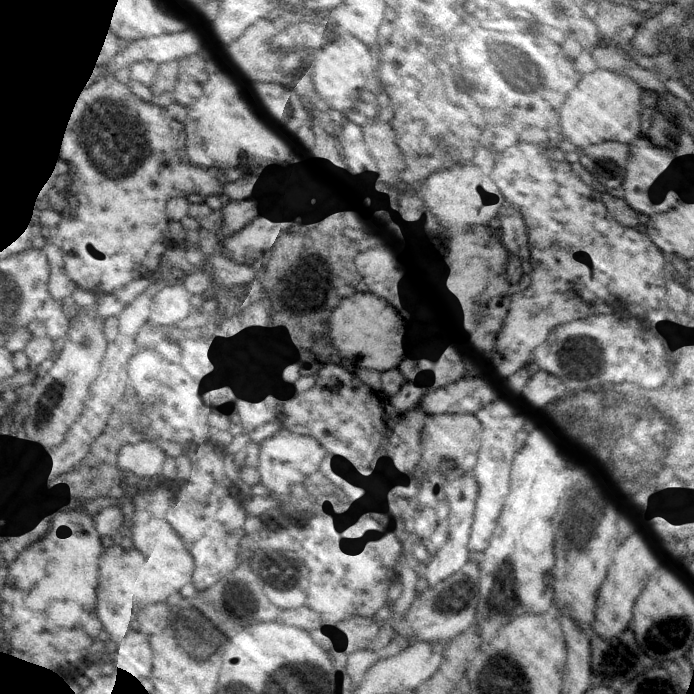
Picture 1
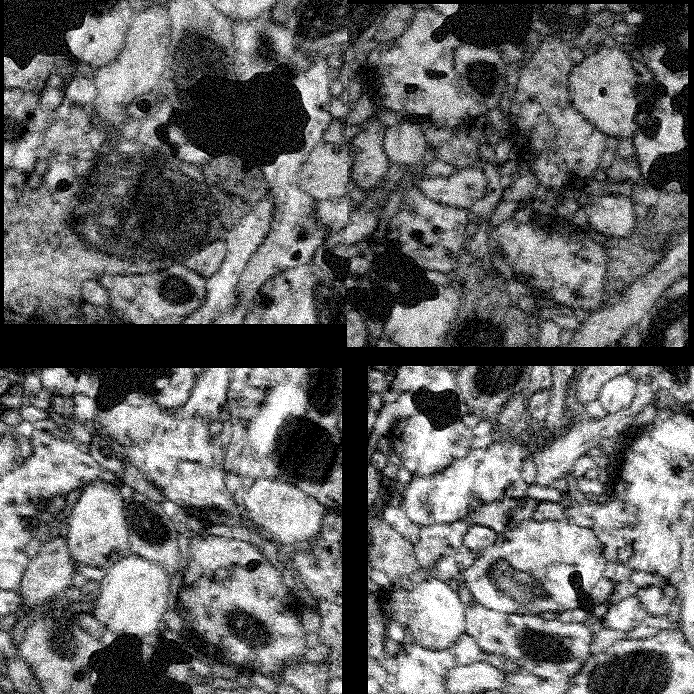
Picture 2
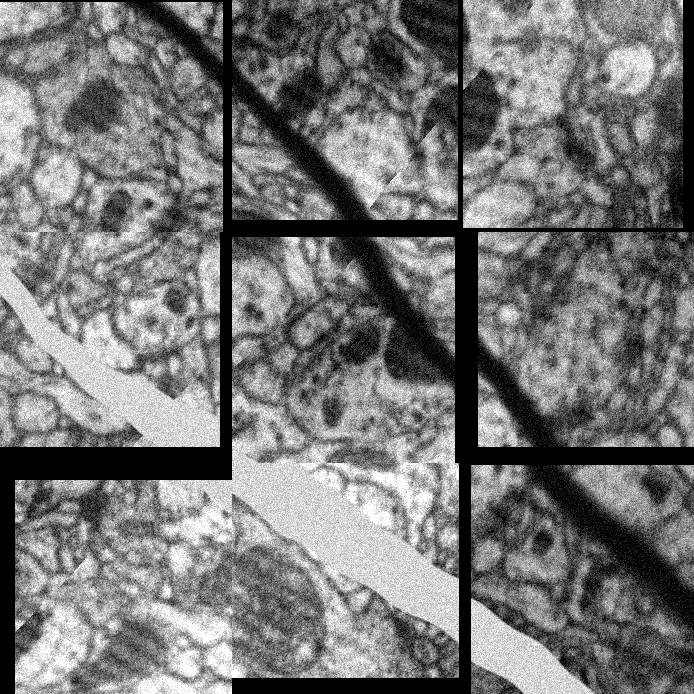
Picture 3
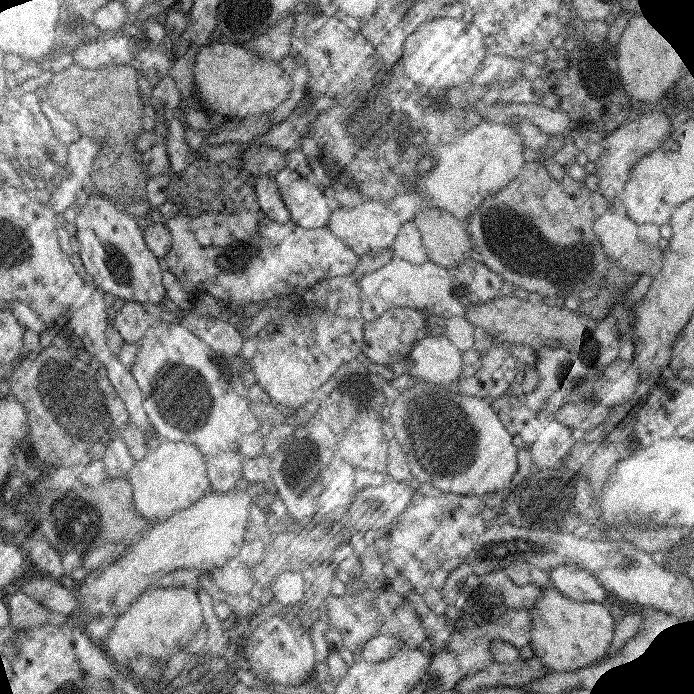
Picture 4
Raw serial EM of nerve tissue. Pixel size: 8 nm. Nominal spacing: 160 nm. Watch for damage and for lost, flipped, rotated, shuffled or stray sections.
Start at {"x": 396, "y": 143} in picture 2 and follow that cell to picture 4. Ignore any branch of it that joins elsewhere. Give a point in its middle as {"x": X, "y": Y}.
{"x": 620, "y": 236}

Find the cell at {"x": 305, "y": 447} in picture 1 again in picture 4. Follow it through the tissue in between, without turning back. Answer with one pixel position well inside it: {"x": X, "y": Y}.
{"x": 429, "y": 286}

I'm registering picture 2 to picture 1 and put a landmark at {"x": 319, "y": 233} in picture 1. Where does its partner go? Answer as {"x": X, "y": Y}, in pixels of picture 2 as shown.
{"x": 482, "y": 422}

